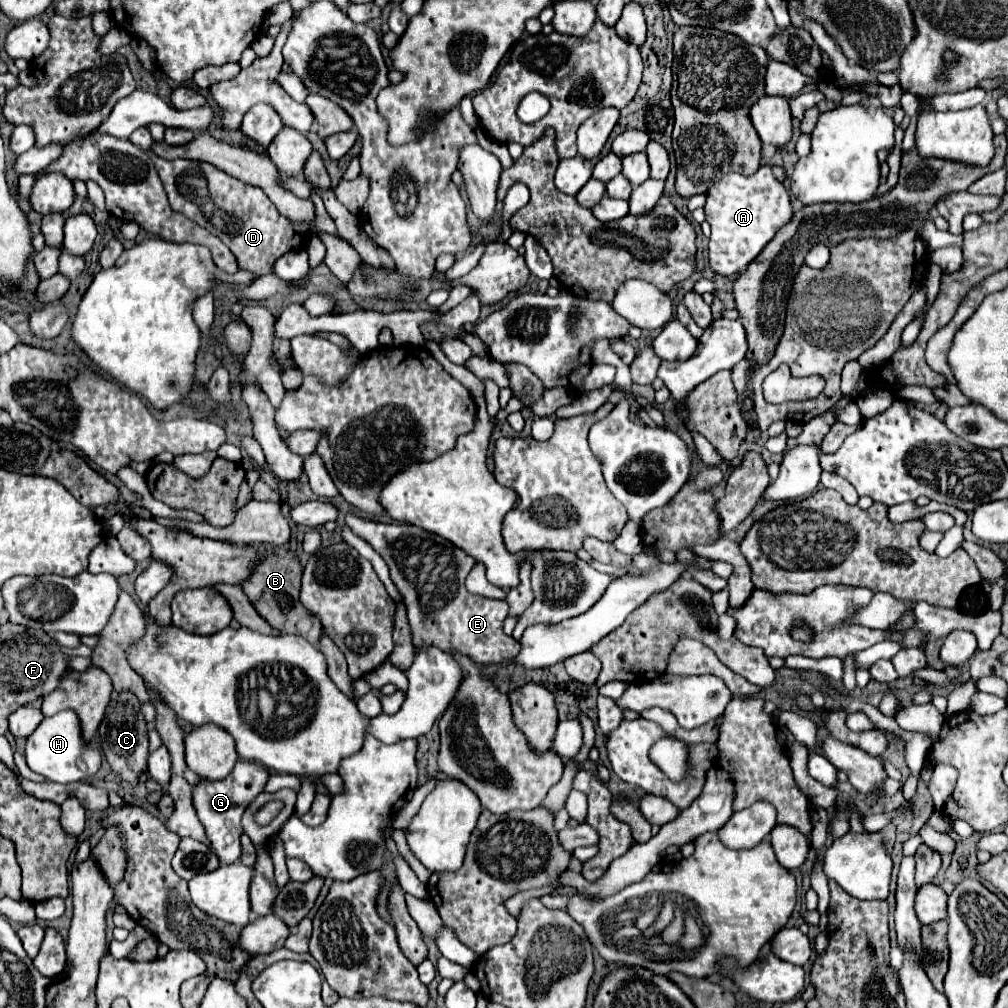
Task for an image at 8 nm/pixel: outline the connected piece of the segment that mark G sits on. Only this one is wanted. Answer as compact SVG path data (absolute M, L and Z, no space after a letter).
M237 762L227 778L217 780L217 782L201 780L201 784L193 790L193 806L197 810L197 818L203 824L205 832L207 832L207 838L211 840L213 852L225 864L231 864L231 862L235 862L241 856L241 844L239 844L239 836L243 834L241 814L247 808L247 804L259 792L263 792L267 776L269 776L269 770L259 766L259 764Z

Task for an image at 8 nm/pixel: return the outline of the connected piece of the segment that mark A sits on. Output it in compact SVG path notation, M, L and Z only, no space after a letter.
M761 166L755 174L743 176L737 172L727 172L719 182L715 182L707 190L707 202L703 206L705 210L705 220L711 226L711 236L709 236L709 254L707 262L713 274L719 276L733 276L743 272L765 248L765 244L775 236L775 232L793 216L791 204L789 204L789 192L781 182L777 182L771 174L771 166Z

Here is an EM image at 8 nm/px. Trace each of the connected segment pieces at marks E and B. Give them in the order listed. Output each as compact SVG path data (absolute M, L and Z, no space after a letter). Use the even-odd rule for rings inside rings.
M353 512L347 514L345 522L357 536L361 536L375 548L375 552L381 554L389 566L393 584L399 588L399 592L403 592L415 656L421 652L421 648L435 646L451 656L469 656L477 664L505 664L519 652L517 640L503 632L503 620L509 612L507 602L467 592L465 578L475 566L475 560L469 554L445 538L411 524L373 522Z
M277 550L277 552L279 552L279 556L275 556L275 554L269 556L265 562L261 562L255 568L255 574L243 582L243 592L249 596L249 600L257 608L257 612L273 628L277 628L279 632L287 632L287 634L299 634L309 644L319 644L319 640L323 636L321 622L317 618L313 618L299 602L303 568L299 566L299 562L295 560L295 556L291 552L285 552L285 550Z

